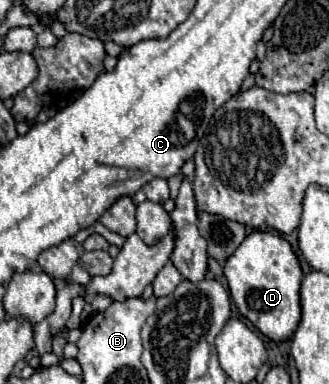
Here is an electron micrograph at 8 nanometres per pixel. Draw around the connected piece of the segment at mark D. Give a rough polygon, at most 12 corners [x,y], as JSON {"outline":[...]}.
{"outline":[[252,232],[226,260],[238,312],[274,342],[300,322],[292,246]]}

